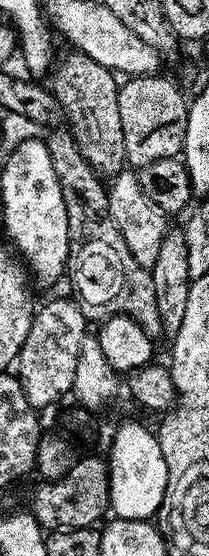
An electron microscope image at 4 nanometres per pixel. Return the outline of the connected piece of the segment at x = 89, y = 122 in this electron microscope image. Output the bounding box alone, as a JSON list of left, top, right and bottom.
[49,49,127,177]

